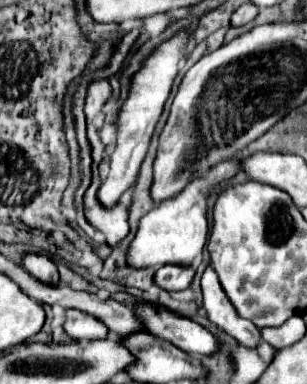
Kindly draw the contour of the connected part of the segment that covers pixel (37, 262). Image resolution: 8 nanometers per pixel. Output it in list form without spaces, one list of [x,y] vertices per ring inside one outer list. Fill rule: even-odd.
[[[26,254],[22,258],[22,266],[40,282],[58,284],[58,266],[46,254]]]

